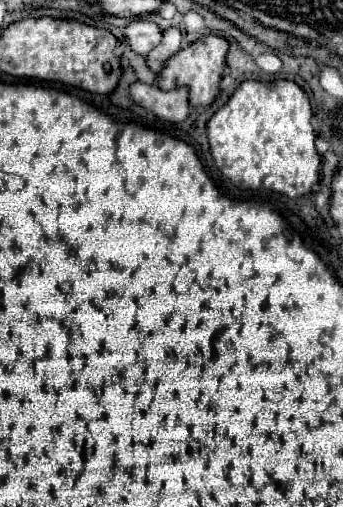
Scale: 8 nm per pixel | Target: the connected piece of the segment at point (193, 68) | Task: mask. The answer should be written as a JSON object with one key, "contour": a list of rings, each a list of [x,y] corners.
{"contour":[[[206,35],[194,41],[192,45],[176,51],[166,63],[164,69],[158,73],[158,87],[160,89],[174,89],[174,87],[188,87],[188,103],[192,107],[208,107],[218,95],[218,83],[222,79],[222,69],[226,65],[228,41],[218,35]]]}

